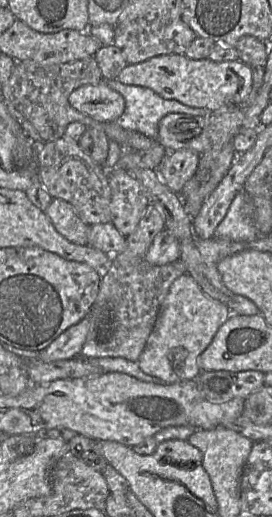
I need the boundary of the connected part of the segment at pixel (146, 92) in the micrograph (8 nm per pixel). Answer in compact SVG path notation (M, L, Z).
M116 79L102 80L125 100L125 109L115 122L124 129L138 131L156 139L159 121L170 113L207 116L208 109L191 107L177 100L165 99L148 87L127 85Z

